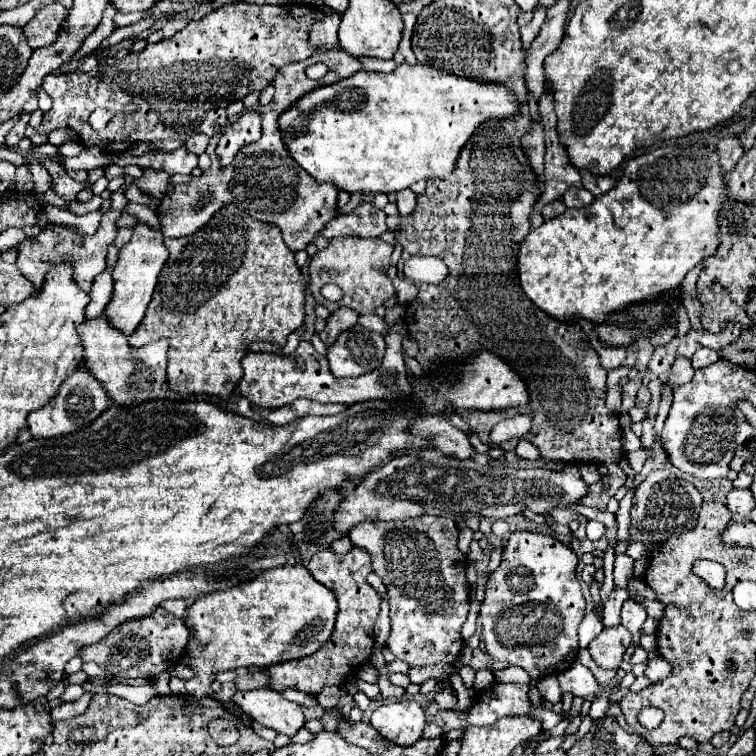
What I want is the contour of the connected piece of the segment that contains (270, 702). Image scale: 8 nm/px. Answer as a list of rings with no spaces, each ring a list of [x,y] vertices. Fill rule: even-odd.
[[[256,689],[256,691],[236,691],[232,699],[242,711],[246,711],[254,721],[274,729],[276,733],[284,733],[288,737],[296,735],[304,725],[306,717],[302,707],[286,701],[274,689]]]

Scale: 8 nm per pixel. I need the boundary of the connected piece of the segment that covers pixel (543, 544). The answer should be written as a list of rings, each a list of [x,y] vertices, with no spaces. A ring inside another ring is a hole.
[[[514,531],[502,551],[500,567],[488,577],[486,597],[480,609],[482,619],[482,635],[488,649],[488,655],[494,661],[508,661],[510,665],[518,665],[530,673],[536,681],[542,675],[556,675],[568,665],[572,665],[578,657],[578,625],[584,617],[584,597],[580,591],[580,581],[576,577],[578,557],[576,553],[560,543],[556,537],[532,531]]]

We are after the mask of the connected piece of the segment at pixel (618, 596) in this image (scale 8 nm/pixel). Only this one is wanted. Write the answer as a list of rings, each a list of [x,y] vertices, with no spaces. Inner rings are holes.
[[[612,589],[612,593],[608,595],[608,601],[604,603],[604,627],[610,627],[610,625],[620,625],[620,609],[622,609],[622,603],[628,601],[630,595],[626,589]]]

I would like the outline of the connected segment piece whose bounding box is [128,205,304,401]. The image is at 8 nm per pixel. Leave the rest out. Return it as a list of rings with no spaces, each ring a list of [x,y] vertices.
[[[228,205],[224,207],[220,213],[216,213],[212,217],[212,221],[208,225],[204,225],[204,229],[196,231],[194,235],[188,237],[180,237],[180,239],[168,239],[164,237],[164,245],[170,251],[170,257],[164,265],[164,269],[160,271],[158,277],[158,285],[156,291],[152,295],[152,301],[146,309],[146,317],[142,319],[142,323],[138,325],[138,329],[128,337],[128,345],[132,347],[144,347],[150,341],[158,341],[158,339],[168,339],[170,341],[170,351],[168,351],[168,387],[178,391],[178,393],[194,393],[194,395],[212,395],[212,397],[220,397],[222,401],[226,401],[234,387],[238,385],[238,381],[242,379],[242,367],[240,361],[242,357],[248,353],[250,343],[276,343],[280,347],[284,347],[286,337],[296,331],[298,327],[304,325],[304,283],[302,283],[302,275],[298,265],[294,263],[294,253],[284,245],[284,241],[280,239],[280,229],[272,227],[272,225],[260,225],[260,221],[248,217],[246,213],[240,213],[236,207]]]

